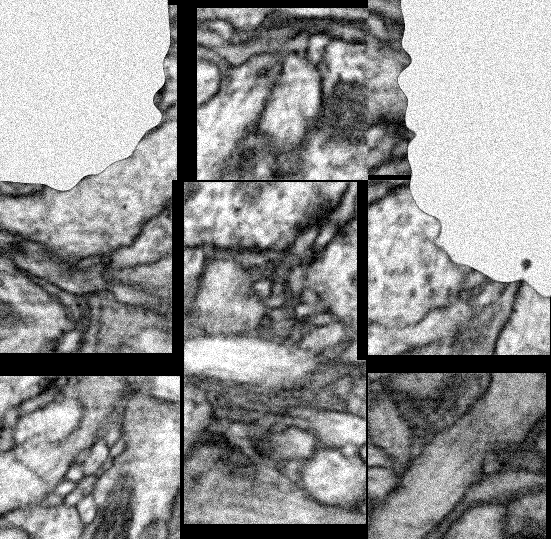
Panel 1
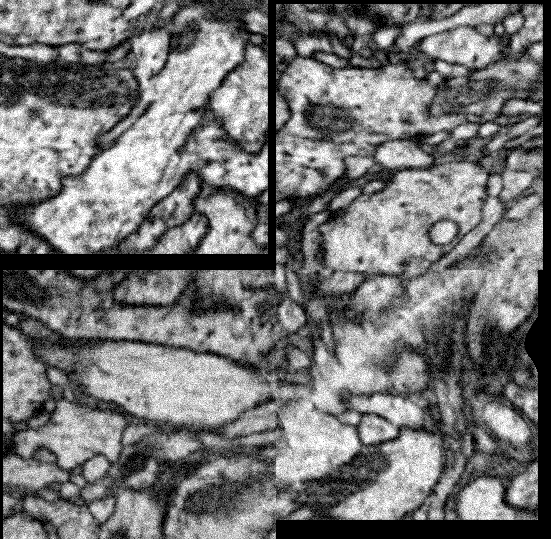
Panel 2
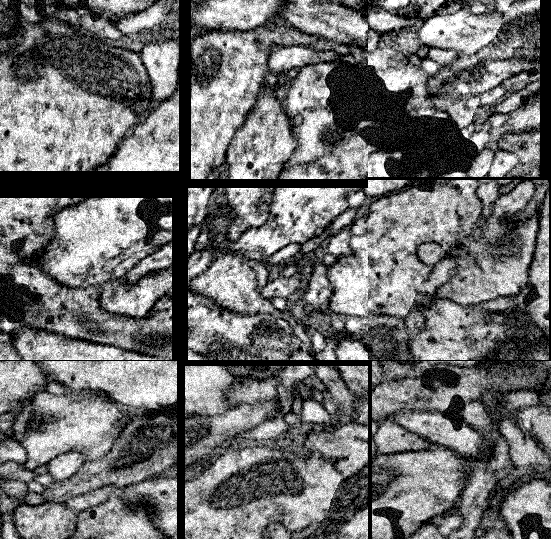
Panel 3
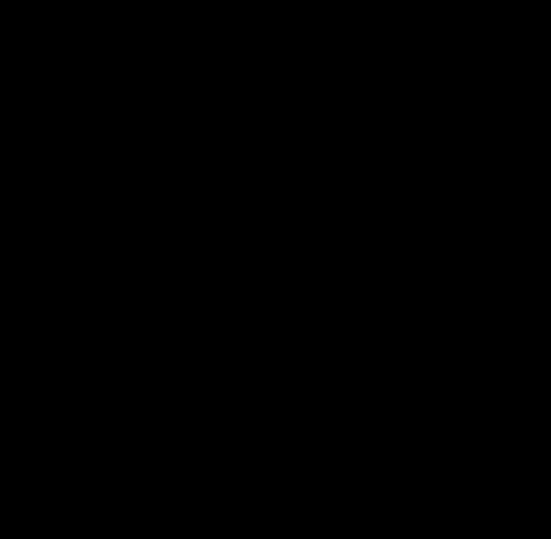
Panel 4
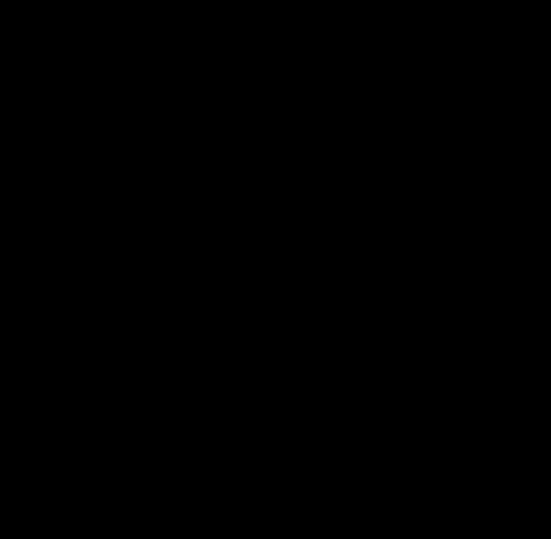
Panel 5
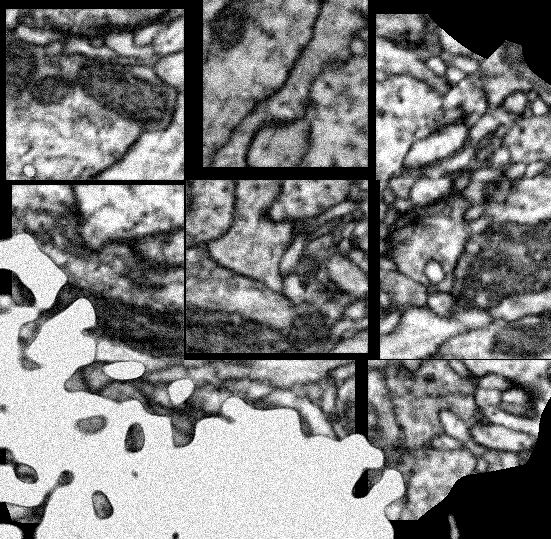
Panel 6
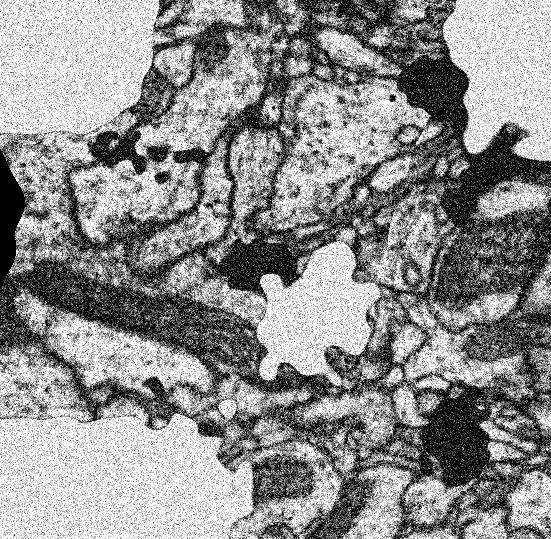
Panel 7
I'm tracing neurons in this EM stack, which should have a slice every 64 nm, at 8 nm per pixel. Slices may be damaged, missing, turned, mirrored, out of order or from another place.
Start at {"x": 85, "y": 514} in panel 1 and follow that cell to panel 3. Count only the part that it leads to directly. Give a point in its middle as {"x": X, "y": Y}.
{"x": 223, "y": 519}

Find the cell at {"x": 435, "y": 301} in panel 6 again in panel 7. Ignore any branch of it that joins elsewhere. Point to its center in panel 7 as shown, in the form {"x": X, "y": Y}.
{"x": 485, "y": 359}

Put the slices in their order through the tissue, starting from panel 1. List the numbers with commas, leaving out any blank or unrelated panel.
1, 2, 3, 7, 6

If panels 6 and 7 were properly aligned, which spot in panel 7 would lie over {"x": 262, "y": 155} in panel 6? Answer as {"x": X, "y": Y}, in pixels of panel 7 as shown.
{"x": 242, "y": 166}

